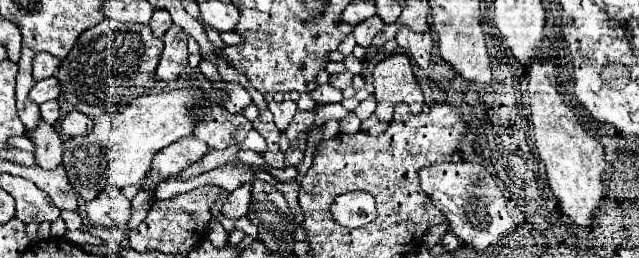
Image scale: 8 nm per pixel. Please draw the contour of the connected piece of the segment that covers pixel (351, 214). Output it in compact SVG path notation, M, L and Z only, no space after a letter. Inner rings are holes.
M360 190L340 194L332 202L330 214L342 226L348 226L348 228L364 226L376 218L374 198L366 192L360 192Z

